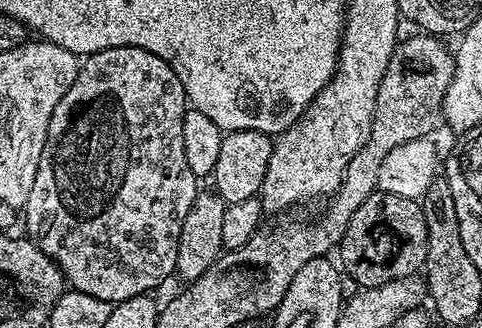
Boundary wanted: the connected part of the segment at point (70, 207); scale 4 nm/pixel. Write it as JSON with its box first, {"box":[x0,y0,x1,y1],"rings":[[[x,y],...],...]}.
{"box":[22,47,198,303],"rings":[[[110,47],[103,49],[97,53],[89,53],[83,58],[78,75],[74,79],[74,83],[70,87],[70,91],[66,91],[66,95],[62,95],[62,99],[58,99],[58,107],[54,107],[54,111],[50,115],[50,127],[46,135],[46,147],[42,147],[42,159],[38,163],[38,175],[34,175],[34,187],[30,187],[30,199],[22,207],[22,225],[28,228],[27,236],[31,241],[47,255],[56,266],[64,272],[64,280],[75,292],[85,293],[94,299],[102,299],[109,303],[125,301],[126,299],[134,299],[151,294],[151,289],[156,289],[168,276],[176,273],[176,260],[178,259],[178,243],[182,235],[182,223],[186,219],[186,211],[190,211],[190,207],[194,203],[198,192],[198,178],[194,175],[194,171],[190,171],[190,163],[186,163],[186,147],[184,146],[184,136],[182,135],[182,123],[184,122],[184,114],[186,112],[186,98],[184,96],[184,88],[178,79],[178,75],[174,75],[174,71],[169,67],[162,58],[154,55],[150,51],[146,51],[142,47]]]}

